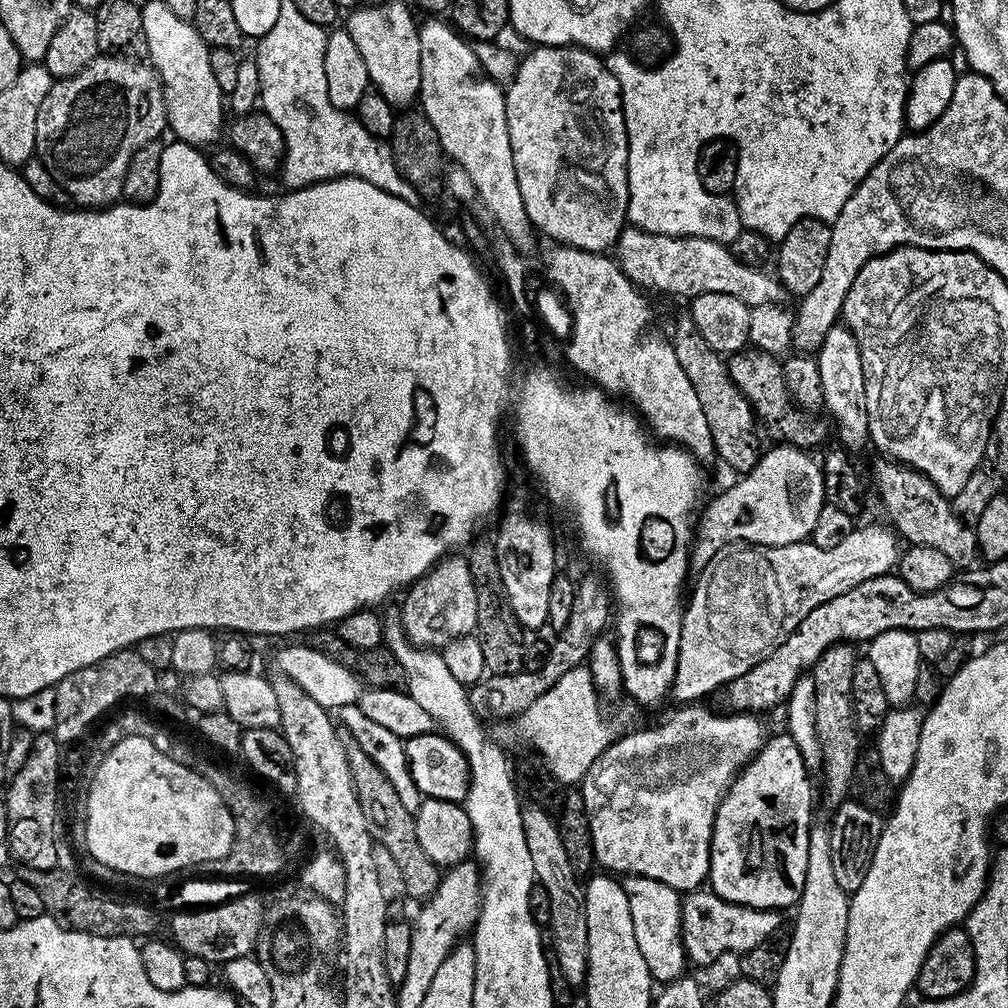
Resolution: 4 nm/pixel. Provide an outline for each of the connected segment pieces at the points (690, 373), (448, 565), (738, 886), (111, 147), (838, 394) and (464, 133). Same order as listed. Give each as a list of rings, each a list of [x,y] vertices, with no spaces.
[[[684,314],[676,320],[676,333],[670,339],[678,354],[678,363],[682,366],[686,378],[690,378],[694,390],[698,394],[698,402],[702,402],[702,410],[706,414],[706,422],[710,426],[710,434],[714,438],[716,456],[724,459],[736,474],[753,472],[762,459],[762,447],[756,437],[758,417],[752,404],[734,386],[734,378],[730,378],[727,359],[706,338],[702,338],[702,330],[694,322],[690,314]]]
[[[463,555],[445,556],[421,580],[411,585],[408,594],[404,600],[402,623],[409,640],[416,647],[442,650],[450,642],[475,633],[478,626],[478,590]]]
[[[773,735],[764,749],[756,755],[756,759],[737,775],[732,781],[732,787],[728,790],[728,795],[724,797],[720,804],[720,809],[716,815],[716,825],[712,835],[712,875],[710,877],[711,891],[717,896],[721,896],[726,902],[731,904],[740,904],[744,908],[767,908],[769,910],[785,910],[784,908],[795,909],[800,903],[802,894],[806,890],[806,870],[810,866],[810,838],[814,821],[812,821],[812,780],[810,769],[804,763],[802,754],[798,750],[796,743],[792,741],[791,735],[784,736]]]
[[[108,54],[82,70],[82,74],[53,83],[42,110],[38,110],[36,156],[68,191],[73,205],[84,210],[108,210],[121,203],[134,154],[142,146],[157,143],[160,135],[168,131],[168,103],[159,72],[151,63]]]
[[[837,326],[826,334],[826,342],[818,353],[822,370],[822,394],[827,415],[840,427],[840,440],[848,448],[868,444],[870,440],[870,414],[866,402],[866,370],[862,366],[862,350],[854,334],[846,326]]]
[[[440,18],[428,21],[428,25],[420,28],[422,86],[419,107],[430,126],[438,130],[445,157],[455,167],[470,174],[479,203],[484,203],[485,210],[517,244],[517,249],[528,248],[534,229],[526,214],[526,202],[522,202],[518,170],[514,170],[514,146],[510,146],[505,89],[486,78],[475,47],[451,23],[443,24],[444,20]]]

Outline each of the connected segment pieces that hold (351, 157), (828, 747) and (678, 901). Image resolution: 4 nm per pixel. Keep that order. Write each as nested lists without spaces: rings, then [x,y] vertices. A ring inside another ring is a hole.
[[[293,2],[282,6],[282,14],[278,18],[278,26],[270,30],[259,41],[260,53],[254,56],[254,63],[260,71],[260,98],[263,111],[282,130],[284,141],[288,147],[288,155],[284,158],[282,177],[285,189],[299,190],[312,188],[315,184],[325,184],[327,180],[365,180],[378,190],[390,194],[394,198],[402,198],[407,204],[419,205],[422,197],[410,182],[404,180],[404,175],[392,157],[391,147],[385,141],[376,140],[360,124],[355,115],[339,112],[330,102],[330,90],[326,90],[326,46],[329,33],[323,28],[307,21],[299,7]]]
[[[847,642],[831,648],[814,669],[816,681],[816,733],[820,743],[820,762],[824,772],[824,804],[829,810],[849,803],[854,789],[854,770],[862,751],[861,729],[856,723],[856,707],[852,701],[854,690],[854,666],[858,659],[857,649]]]
[[[629,875],[623,879],[623,886],[630,898],[630,912],[633,915],[634,936],[653,979],[669,984],[681,979],[688,967],[687,952],[683,941],[683,899],[681,893],[641,876]]]

